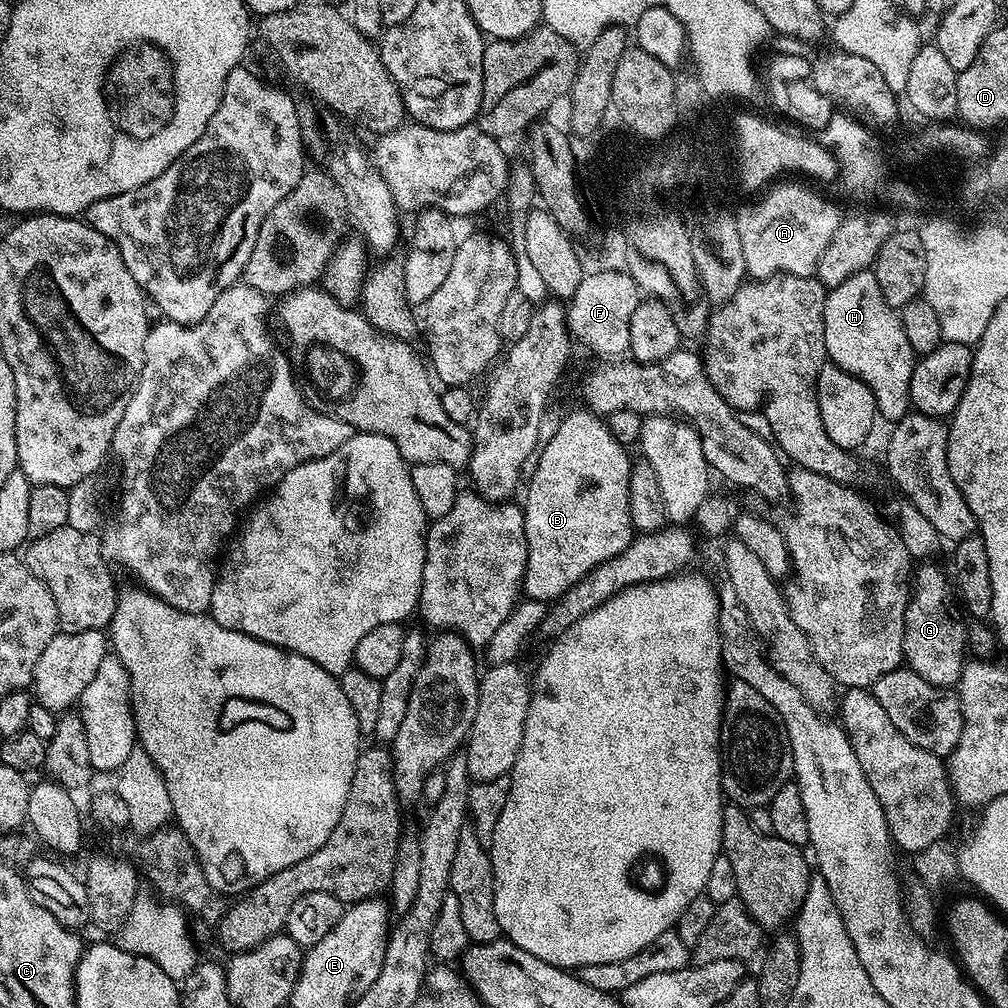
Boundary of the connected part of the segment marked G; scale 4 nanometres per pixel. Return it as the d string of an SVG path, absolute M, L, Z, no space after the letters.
M932 562L915 569L911 583L912 595L908 598L906 618L904 619L904 664L911 668L918 678L926 678L939 688L955 689L960 683L960 675L966 663L968 633L966 624L952 613L952 604L948 601L950 584Z

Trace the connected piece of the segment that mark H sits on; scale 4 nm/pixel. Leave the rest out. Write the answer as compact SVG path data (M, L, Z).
M865 270L854 274L850 278L846 278L846 282L842 282L837 288L831 289L824 297L824 345L828 351L828 360L838 365L842 370L846 370L850 374L854 374L864 385L870 390L870 394L874 394L874 402L876 403L876 411L881 417L884 416L888 422L901 420L902 417L908 415L910 405L910 374L912 373L912 365L914 363L914 353L910 342L906 342L906 330L902 330L902 322L898 315L897 309L890 307L886 302L886 298L882 298L882 290L878 290L878 278L875 271Z

